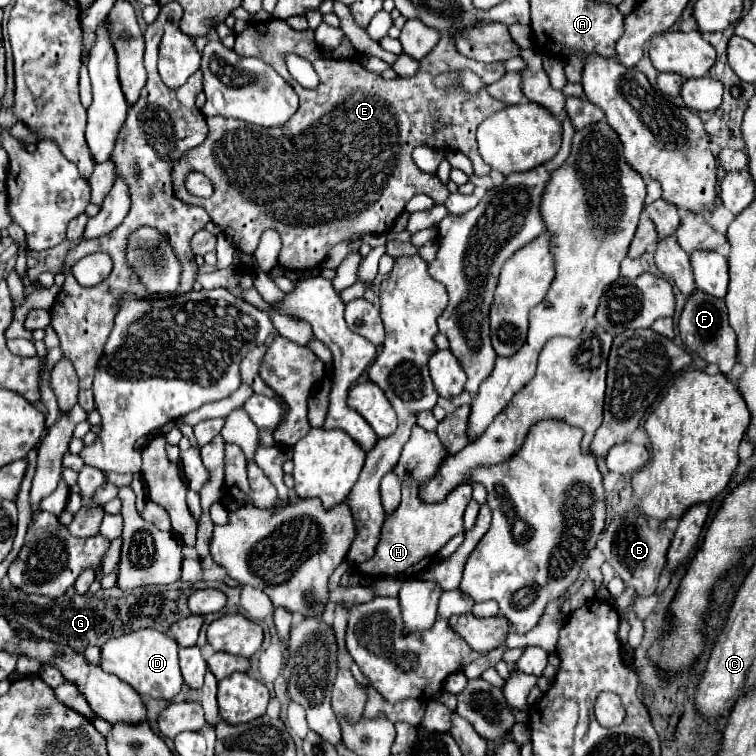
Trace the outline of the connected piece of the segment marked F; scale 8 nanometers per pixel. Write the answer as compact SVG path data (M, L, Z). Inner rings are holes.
M694 290L684 304L680 322L678 322L680 338L684 346L690 352L696 352L702 356L708 364L716 364L722 374L730 374L734 362L736 362L736 332L732 332L732 326L728 324L728 314L726 314L726 302L720 302L720 298L714 298L710 294L704 294L702 290Z

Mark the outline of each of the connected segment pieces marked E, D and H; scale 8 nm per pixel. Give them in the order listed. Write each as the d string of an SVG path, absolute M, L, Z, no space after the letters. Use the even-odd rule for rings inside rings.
M270 18L270 20L258 22L258 24L246 24L246 28L244 28L242 32L236 34L234 50L236 50L238 54L254 54L254 56L262 58L264 62L270 62L270 66L272 66L282 78L288 78L290 86L296 90L296 94L298 94L298 98L300 98L300 108L296 110L296 114L294 114L284 126L276 126L276 128L253 126L253 129L256 130L248 130L248 134L227 134L228 132L234 132L244 128L250 129L250 125L244 121L233 118L223 118L221 116L208 116L208 118L206 118L206 120L208 120L208 136L206 136L206 140L204 140L200 146L196 146L196 148L188 150L186 154L182 154L182 158L174 164L174 168L172 168L172 188L174 188L174 196L176 196L178 200L182 200L184 204L202 206L202 208L208 212L208 216L212 218L212 222L214 222L216 226L220 226L220 230L222 230L228 238L232 238L232 242L236 244L236 248L238 248L240 252L244 252L244 254L254 254L254 250L256 250L256 246L258 246L258 240L260 240L262 232L268 230L268 228L272 228L272 230L276 230L276 232L280 234L280 238L282 238L280 266L286 268L286 270L312 270L312 268L320 266L320 264L326 260L328 252L330 252L336 244L340 244L340 242L344 242L344 240L348 240L348 238L352 238L352 236L356 236L356 234L362 234L362 232L368 232L368 234L384 234L384 232L388 232L388 230L394 226L394 220L404 212L406 202L408 202L414 194L426 194L426 196L430 196L430 198L434 200L434 204L444 204L444 202L446 202L446 194L448 194L446 186L440 182L440 178L438 178L436 174L428 174L428 172L418 170L418 166L416 166L414 160L412 160L412 148L416 148L416 144L422 144L422 142L424 142L426 146L432 146L432 148L454 148L454 150L460 150L460 152L464 152L471 160L475 175L483 176L490 173L490 166L488 166L480 154L478 154L476 128L478 128L488 116L492 116L494 112L498 112L498 110L504 108L504 104L502 104L500 100L494 100L494 98L486 92L486 86L490 86L492 82L500 80L500 78L506 74L506 70L504 70L504 66L502 66L500 62L496 62L496 64L482 64L482 62L464 58L460 52L456 52L454 42L452 42L452 38L450 38L448 34L444 34L444 36L440 38L440 42L434 46L434 50L432 50L426 58L420 60L420 72L416 74L416 78L396 78L396 80L384 80L380 74L368 72L358 60L334 60L334 58L326 58L326 56L320 52L320 46L316 44L314 32L312 32L312 30L302 30L302 32L298 32L298 30L288 28L288 24L286 24L284 20L278 20L278 18ZM288 54L302 56L302 58L306 58L306 60L314 66L314 70L316 70L318 76L320 76L320 84L318 84L316 90L306 90L306 88L302 88L302 86L290 76L290 72L288 72L288 68L286 68L286 56L288 56ZM462 68L470 68L476 76L482 78L484 88L482 88L480 92L470 94L470 92L466 92L466 90L462 90L462 88L458 88L458 86L456 86L456 88L450 88L450 90L436 88L434 78L436 78L438 74L444 74L444 72L450 72L450 70L462 70ZM188 170L202 170L202 172L214 182L214 194L212 194L210 198L206 198L206 200L204 200L204 198L190 198L190 194L182 188Z
M144 628L138 632L108 640L102 646L100 668L108 674L118 676L122 682L130 684L138 694L148 698L170 700L180 692L184 684L180 666L178 666L178 644L172 642L170 636L152 628Z
M412 478L404 480L402 502L400 502L398 510L394 510L392 514L388 514L384 518L384 524L380 530L380 540L374 548L372 558L358 564L356 572L360 576L372 576L372 578L382 578L382 576L412 578L414 574L420 574L430 564L432 556L448 542L448 538L452 538L456 534L464 534L462 514L470 500L472 500L472 486L460 484L442 502L424 504L418 496L418 484ZM420 542L424 546L428 546L426 552L420 550Z

